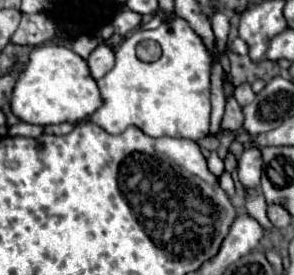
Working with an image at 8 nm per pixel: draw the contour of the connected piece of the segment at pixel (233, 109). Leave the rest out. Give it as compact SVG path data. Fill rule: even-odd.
M230 97L226 101L226 113L224 113L224 119L222 119L222 127L224 129L238 129L238 127L242 127L242 123L244 123L242 107L236 103L234 97Z

